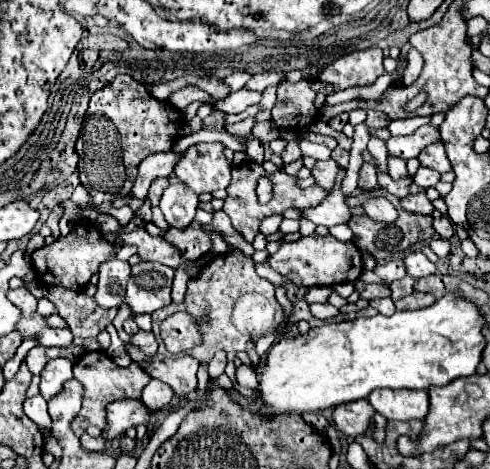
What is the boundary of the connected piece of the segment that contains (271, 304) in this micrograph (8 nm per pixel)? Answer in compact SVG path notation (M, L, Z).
M231 250L231 252L223 254L223 256L211 256L211 258L203 264L199 276L195 276L195 278L189 282L185 302L182 304L172 302L169 306L161 308L163 310L159 309L151 314L152 332L155 334L159 343L158 353L164 356L172 356L172 354L164 348L159 327L161 321L179 311L185 311L187 314L191 314L195 320L201 320L203 314L209 314L209 326L199 326L203 341L197 348L187 350L187 354L193 356L193 358L196 358L199 362L203 362L203 360L209 362L211 356L213 356L217 350L225 350L225 352L239 352L239 350L243 350L243 352L247 352L249 358L253 360L253 366L259 364L259 354L257 354L257 350L255 350L255 342L257 342L263 334L279 334L279 332L283 332L289 322L307 320L307 322L315 328L315 326L323 326L329 322L341 322L343 318L345 320L353 320L358 317L372 317L378 314L376 309L368 306L365 310L360 312L339 314L332 320L322 321L317 318L311 318L309 304L305 302L303 294L305 294L305 288L299 290L299 304L295 306L291 320L283 322L283 308L281 308L279 302L275 300L275 286L273 286L269 280L257 276L255 264L253 264L251 258L243 256L241 250Z

